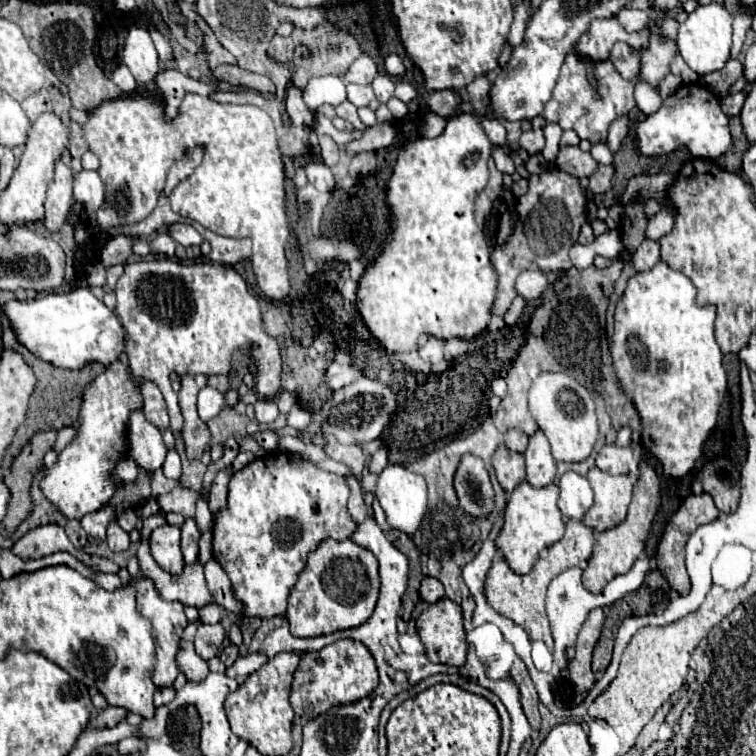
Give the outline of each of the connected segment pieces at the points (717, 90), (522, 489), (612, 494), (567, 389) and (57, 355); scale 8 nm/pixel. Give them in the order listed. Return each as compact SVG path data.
M730 59L722 71L714 71L710 75L704 75L702 81L704 81L706 89L712 91L716 97L726 97L728 87L734 81L738 81L740 75L742 75L742 63L738 59Z
M522 481L512 495L508 497L508 505L506 505L506 519L504 519L504 527L496 539L496 547L504 553L506 563L510 565L510 569L516 575L528 575L534 567L534 563L538 561L538 553L544 547L554 545L558 539L562 539L564 535L564 521L560 517L558 511L558 495L560 489L552 483L548 487L536 489L530 487L530 483Z
M592 467L588 481L594 489L594 505L586 511L584 523L594 531L606 531L624 521L630 499L632 481L628 475L610 475Z
M542 373L532 383L528 401L530 413L548 437L552 445L552 457L556 461L580 463L590 457L598 437L598 423L594 413L594 399L586 387L564 373Z
M78 287L70 293L48 293L32 301L6 301L2 311L16 333L20 345L24 345L38 359L48 361L56 367L80 369L88 361L98 361L102 365L112 363L120 357L124 349L124 327L118 317L94 297L88 287Z

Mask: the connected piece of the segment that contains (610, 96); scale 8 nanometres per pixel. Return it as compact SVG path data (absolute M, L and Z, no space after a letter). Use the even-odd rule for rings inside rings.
M576 53L566 57L560 79L552 91L552 99L546 103L542 117L548 123L558 123L562 129L572 129L580 139L588 139L592 145L606 141L610 123L624 113L630 113L636 107L634 103L634 83L622 79L610 61L590 61L580 59Z

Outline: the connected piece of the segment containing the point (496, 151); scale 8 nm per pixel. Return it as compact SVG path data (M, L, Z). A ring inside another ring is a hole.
M495 145L494 149L492 149L492 157L497 169L503 174L512 175L516 171L513 160L505 153L502 147Z

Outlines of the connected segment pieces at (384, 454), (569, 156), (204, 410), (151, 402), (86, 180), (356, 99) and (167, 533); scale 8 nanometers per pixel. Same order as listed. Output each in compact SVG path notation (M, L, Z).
M382 447L382 449L378 449L378 451L372 455L369 472L380 474L386 467L386 463L388 463L388 451Z
M560 147L558 151L558 159L556 159L556 167L560 171L566 171L574 177L590 177L598 163L592 159L592 155L588 151L582 151L580 147Z
M204 387L198 393L198 409L204 421L210 421L224 409L224 393L214 387Z
M146 381L142 383L142 395L144 395L144 415L146 419L160 427L160 429L166 429L170 427L170 421L168 421L168 409L166 409L166 401L160 393L160 389L156 387L156 383L152 381Z
M82 171L74 177L74 199L82 203L90 213L96 213L106 195L104 195L104 183L96 171Z
M348 83L346 85L346 93L348 93L348 101L352 105L356 105L356 107L366 107L374 99L374 93L372 93L372 87L370 85Z
M164 525L154 529L154 533L150 535L150 551L152 557L156 559L156 563L172 573L172 575L180 575L184 569L184 557L182 557L182 549L180 549L180 527L176 525Z

